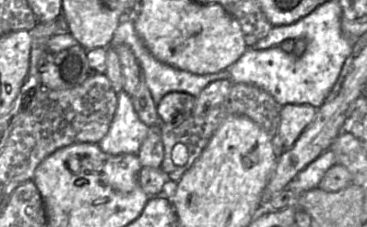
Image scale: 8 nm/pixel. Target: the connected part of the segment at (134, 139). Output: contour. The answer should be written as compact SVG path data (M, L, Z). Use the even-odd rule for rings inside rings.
M122 90L117 97L118 105L109 130L97 145L110 155L138 154L149 127L140 120L129 94Z

